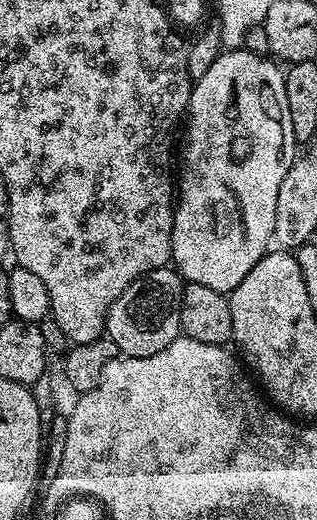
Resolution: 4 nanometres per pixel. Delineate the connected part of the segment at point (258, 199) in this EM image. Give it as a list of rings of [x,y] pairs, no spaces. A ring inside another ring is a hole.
[[[226,49],[212,61],[208,73],[204,77],[193,80],[190,88],[190,105],[188,114],[184,119],[184,131],[186,127],[186,144],[181,144],[180,159],[182,155],[182,179],[176,183],[176,206],[174,209],[174,224],[172,225],[172,249],[170,257],[172,266],[186,283],[204,285],[208,289],[216,289],[220,294],[229,296],[230,292],[248,277],[248,272],[256,261],[260,261],[271,250],[274,238],[274,226],[276,225],[276,196],[280,193],[280,181],[288,169],[292,169],[296,158],[296,140],[292,133],[292,117],[288,114],[288,93],[286,92],[286,76],[283,68],[273,58],[265,55],[257,55],[245,49]]]

